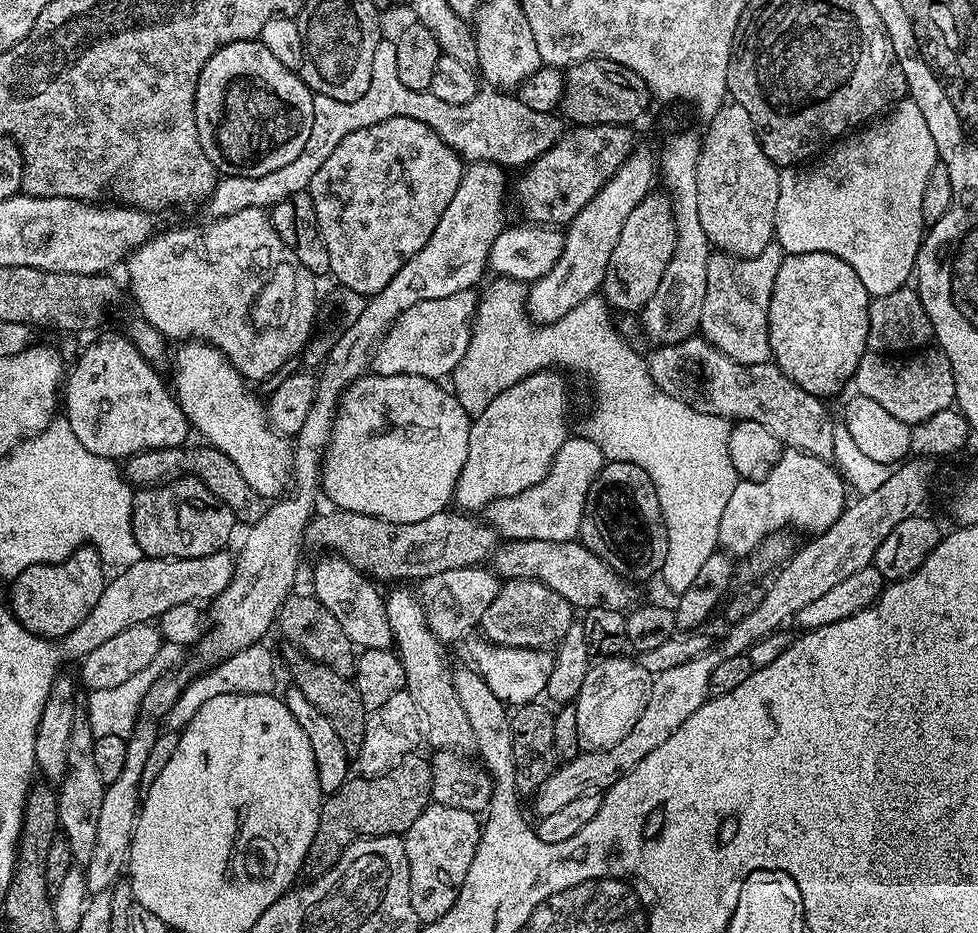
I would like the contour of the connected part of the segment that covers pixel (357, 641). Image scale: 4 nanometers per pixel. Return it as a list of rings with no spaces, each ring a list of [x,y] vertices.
[[[324,554],[312,568],[312,588],[316,600],[338,618],[338,626],[346,630],[357,649],[392,648],[392,627],[382,603],[382,596],[372,589],[373,581],[357,570],[343,556]]]

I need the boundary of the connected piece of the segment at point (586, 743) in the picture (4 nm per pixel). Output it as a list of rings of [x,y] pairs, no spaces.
[[[628,654],[606,656],[589,667],[582,682],[582,690],[574,701],[578,738],[584,750],[602,751],[618,746],[622,738],[637,725],[650,698],[653,675],[648,673],[636,658]]]

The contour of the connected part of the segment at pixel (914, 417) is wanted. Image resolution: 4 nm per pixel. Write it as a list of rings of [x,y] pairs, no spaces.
[[[936,346],[904,355],[865,351],[856,367],[855,384],[855,391],[859,395],[872,398],[888,413],[908,425],[920,424],[926,418],[938,414],[938,410],[953,407],[956,399],[954,370],[950,366],[950,358]]]

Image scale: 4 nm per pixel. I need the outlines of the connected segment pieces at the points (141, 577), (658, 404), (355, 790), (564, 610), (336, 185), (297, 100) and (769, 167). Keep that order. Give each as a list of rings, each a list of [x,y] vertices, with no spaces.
[[[221,550],[209,556],[199,556],[189,560],[163,560],[161,556],[153,556],[142,558],[138,562],[134,562],[134,566],[117,571],[116,577],[113,580],[111,577],[105,583],[102,598],[98,598],[98,606],[94,606],[94,610],[90,614],[86,614],[84,621],[74,630],[70,630],[70,634],[63,636],[62,645],[64,644],[65,654],[73,662],[79,661],[86,654],[90,654],[90,650],[102,646],[102,642],[114,638],[114,634],[122,634],[122,630],[126,630],[131,624],[153,621],[166,610],[170,610],[170,606],[196,604],[201,602],[200,600],[213,601],[216,596],[222,594],[232,578],[234,560],[231,555],[228,557],[226,553],[227,551]]]
[[[496,278],[493,281],[484,293],[479,293],[468,349],[450,377],[456,399],[469,410],[479,410],[487,406],[495,396],[510,390],[510,386],[522,382],[535,372],[569,368],[572,372],[581,372],[588,376],[592,383],[592,392],[596,395],[596,409],[588,420],[587,435],[600,447],[605,461],[625,460],[642,466],[642,470],[650,474],[658,494],[660,513],[668,531],[668,549],[662,577],[664,576],[669,590],[673,592],[673,597],[678,598],[686,590],[690,590],[694,578],[698,578],[702,565],[706,563],[706,558],[710,558],[710,554],[718,550],[715,535],[692,536],[692,523],[696,520],[692,513],[692,499],[695,496],[708,496],[709,502],[716,504],[715,506],[730,502],[730,494],[734,494],[738,479],[734,462],[730,458],[730,438],[727,434],[720,436],[720,452],[712,452],[709,456],[692,456],[693,407],[684,400],[661,392],[652,380],[647,365],[614,336],[608,322],[610,308],[603,295],[591,296],[557,320],[534,326],[526,315],[525,285],[515,278]]]
[[[420,754],[404,757],[380,776],[345,780],[341,788],[323,797],[318,830],[304,859],[303,875],[315,878],[329,872],[354,840],[365,836],[400,836],[407,832],[431,800],[432,765]]]
[[[517,578],[501,583],[498,598],[494,598],[490,610],[486,610],[482,628],[496,639],[493,641],[497,645],[511,650],[528,650],[533,646],[555,645],[573,624],[572,615],[570,605],[540,580]]]
[[[395,116],[346,134],[326,162],[318,166],[318,174],[314,174],[306,189],[316,211],[320,237],[330,254],[331,275],[336,275],[349,293],[365,298],[375,296],[402,270],[406,261],[426,246],[446,206],[450,206],[465,171],[461,157],[437,132],[409,116]]]
[[[259,39],[230,42],[219,48],[206,62],[206,66],[196,80],[196,125],[202,134],[213,132],[216,135],[216,148],[220,151],[221,158],[232,167],[229,169],[234,170],[235,175],[251,176],[253,178],[265,176],[274,170],[282,170],[282,166],[294,162],[294,158],[298,158],[298,154],[302,154],[306,138],[310,137],[314,92],[308,89],[296,76],[299,75],[293,69],[282,66],[282,62],[278,62],[278,58],[274,58],[274,54],[270,54],[270,50],[266,50],[266,46],[261,44]]]
[[[726,102],[720,109],[707,121],[708,129],[700,140],[700,153],[696,159],[696,178],[698,182],[698,222],[702,222],[702,230],[706,234],[709,245],[713,249],[726,252],[730,256],[757,256],[766,250],[773,243],[776,235],[774,226],[774,210],[776,209],[776,190],[778,187],[778,168],[769,160],[768,155],[760,148],[760,140],[756,137],[756,129],[750,122],[750,116],[742,106],[735,102]]]

